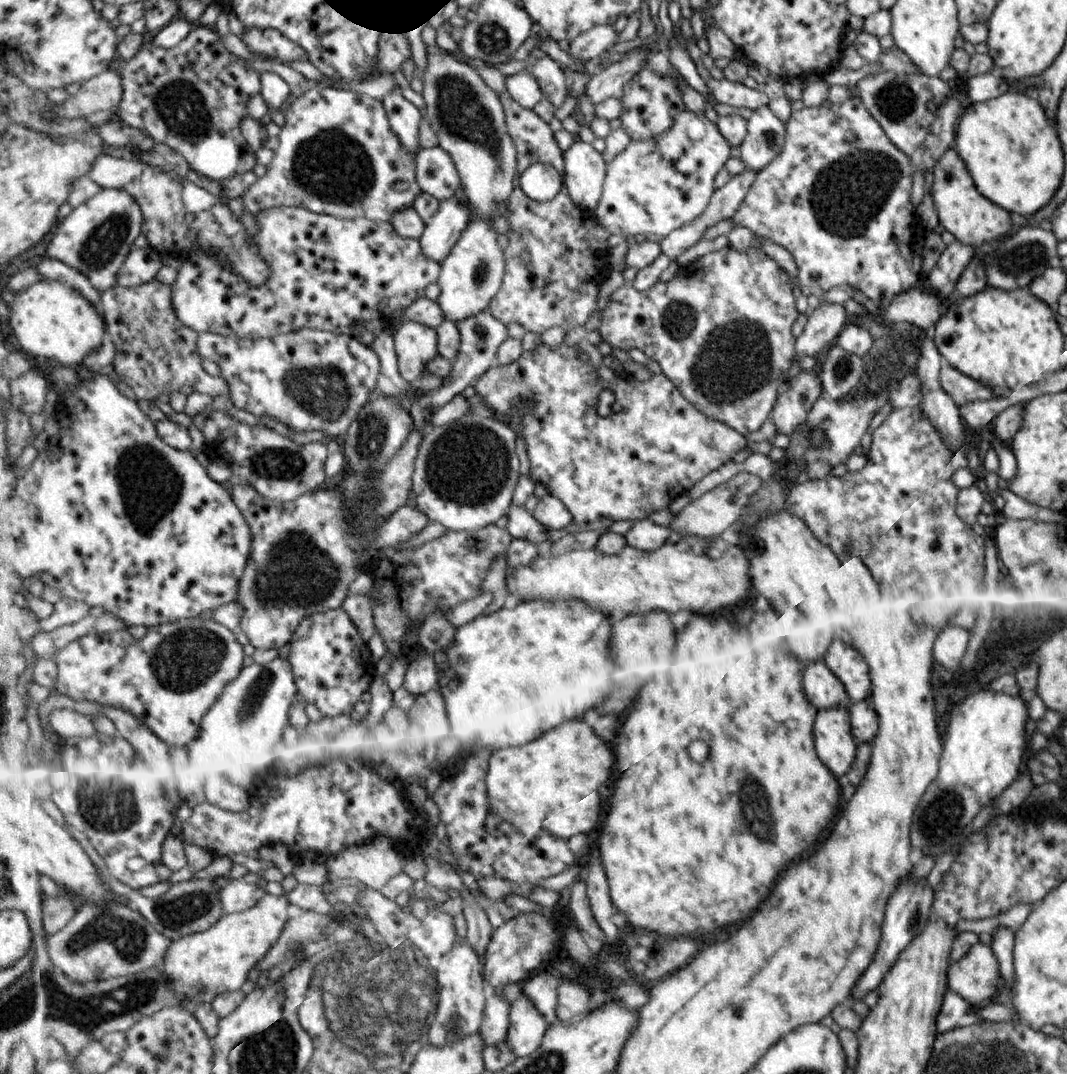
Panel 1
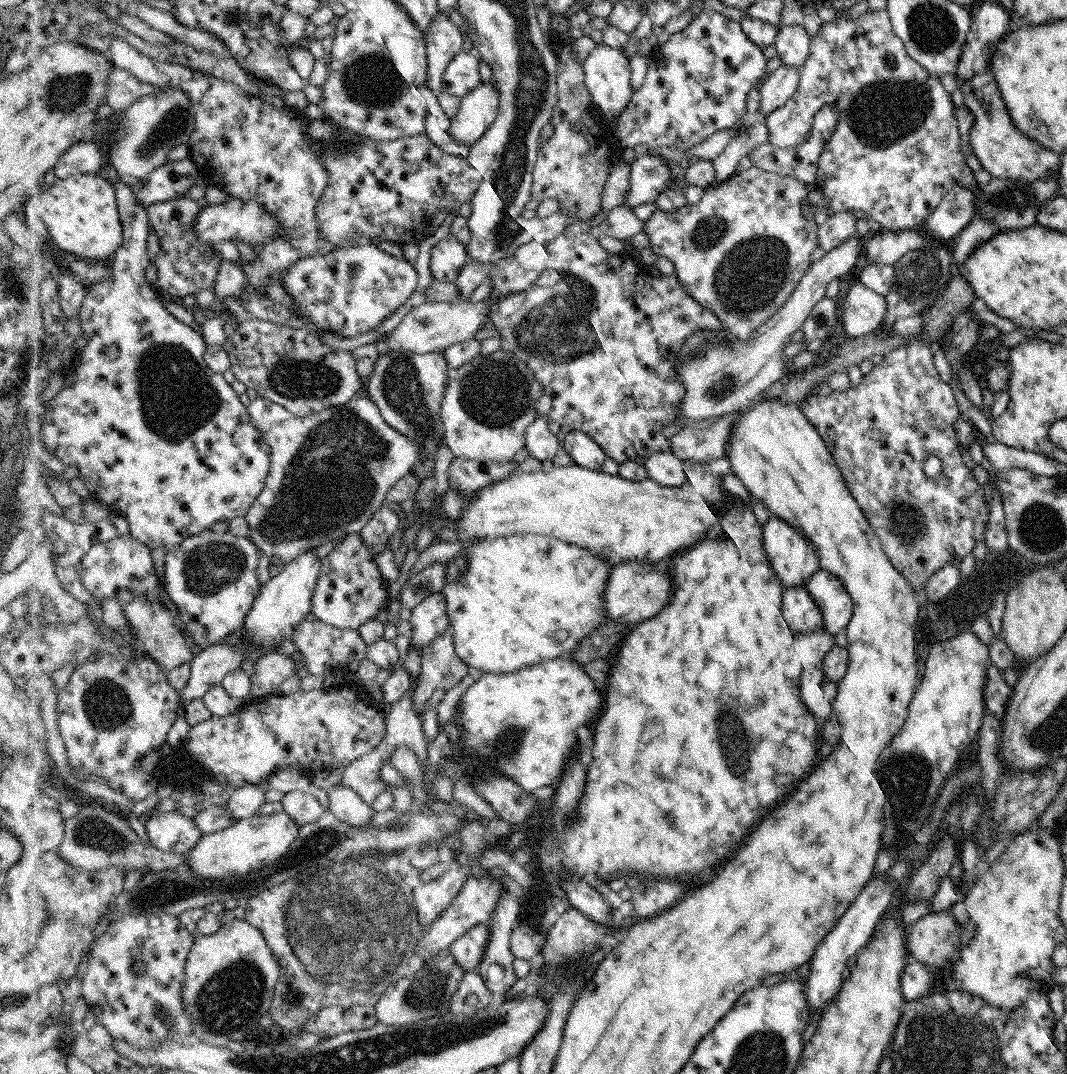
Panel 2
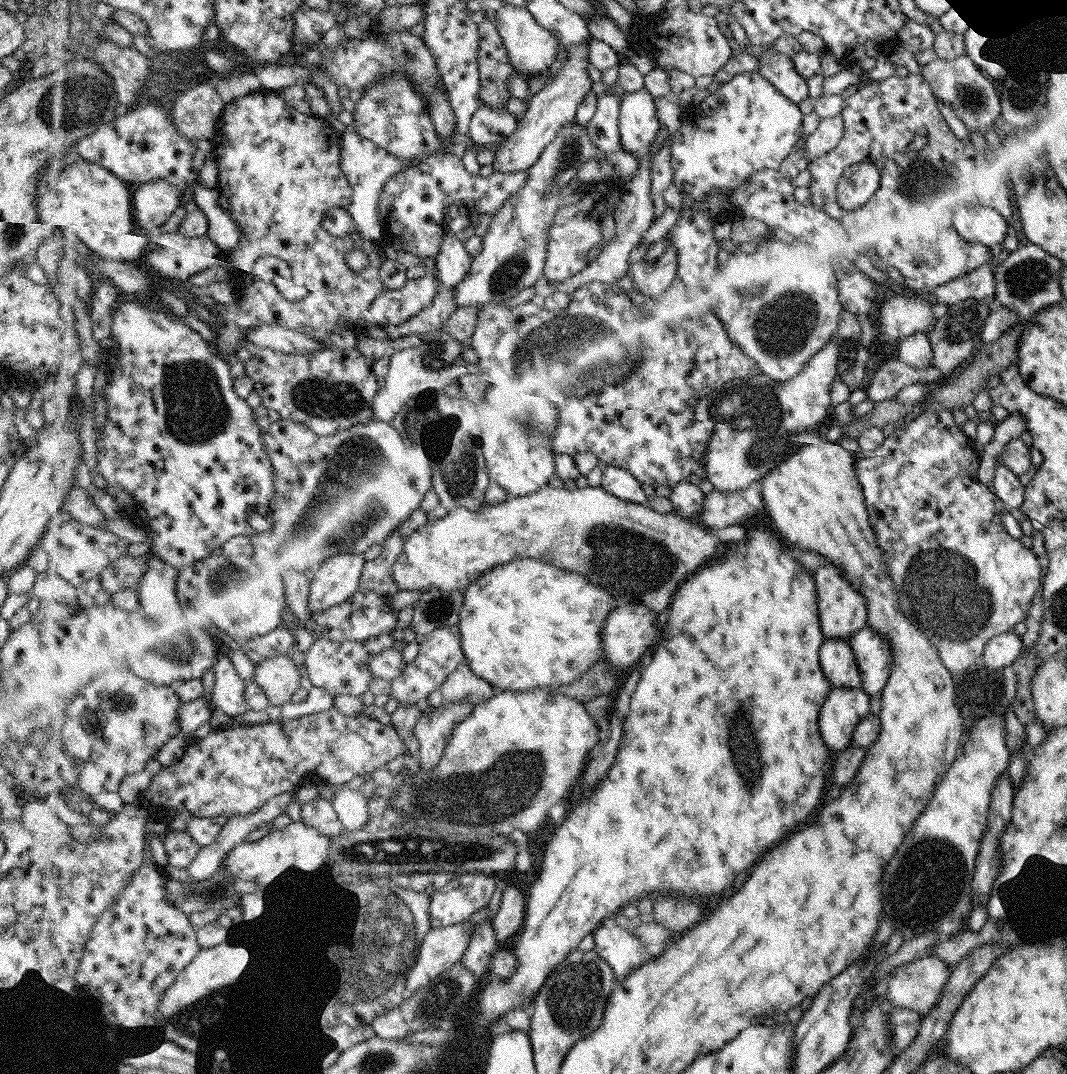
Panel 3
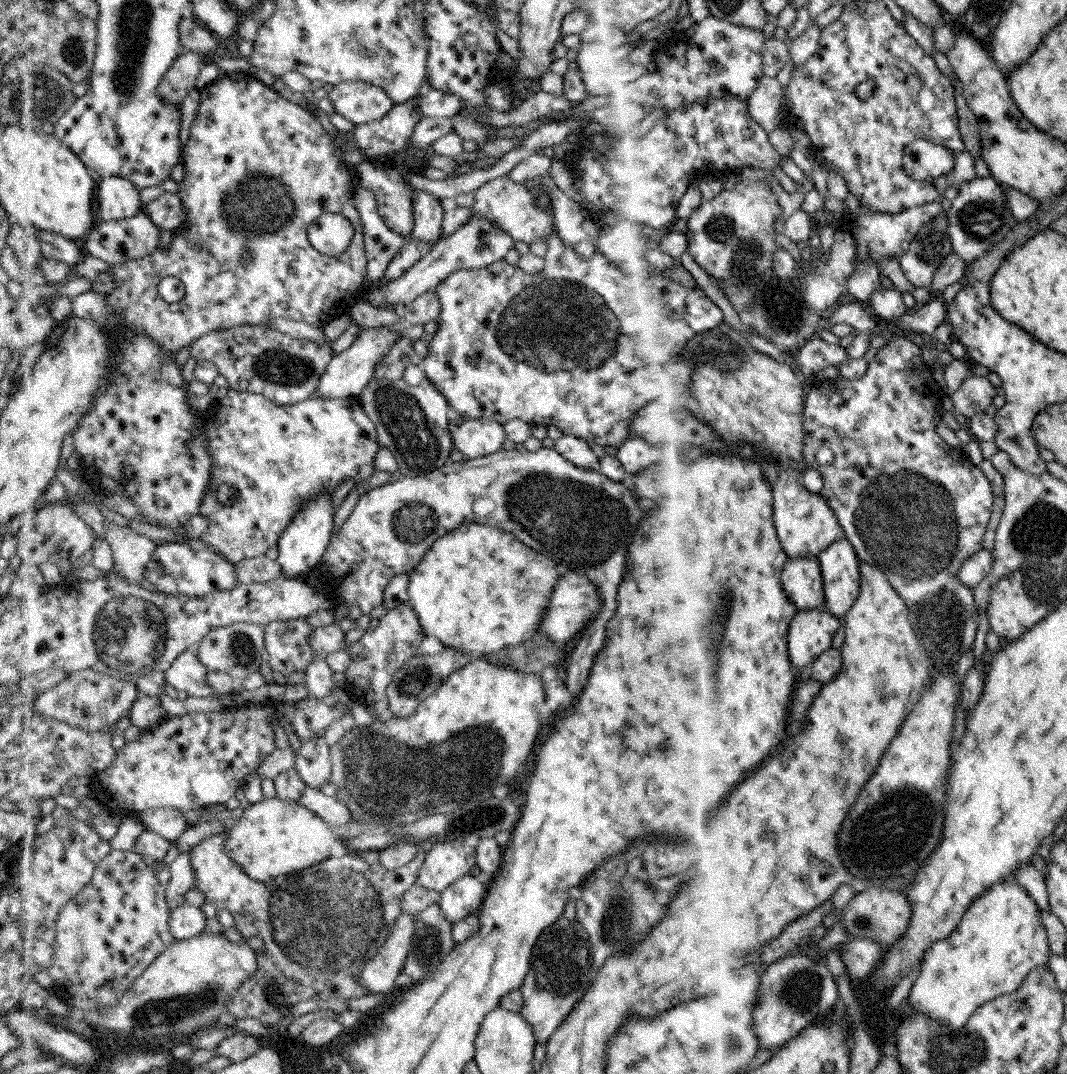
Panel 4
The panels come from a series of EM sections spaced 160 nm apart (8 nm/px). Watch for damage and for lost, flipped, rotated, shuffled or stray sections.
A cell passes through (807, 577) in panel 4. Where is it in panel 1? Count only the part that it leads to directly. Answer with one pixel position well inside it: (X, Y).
(827, 691)

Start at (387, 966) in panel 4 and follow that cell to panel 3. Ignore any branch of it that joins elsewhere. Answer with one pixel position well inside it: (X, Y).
(445, 947)

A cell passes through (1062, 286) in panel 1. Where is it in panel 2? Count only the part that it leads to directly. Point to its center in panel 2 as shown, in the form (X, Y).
(1060, 215)

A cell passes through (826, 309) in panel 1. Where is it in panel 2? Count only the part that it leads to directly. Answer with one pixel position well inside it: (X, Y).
(722, 376)

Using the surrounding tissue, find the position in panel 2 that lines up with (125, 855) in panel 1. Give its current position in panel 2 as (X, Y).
(127, 765)

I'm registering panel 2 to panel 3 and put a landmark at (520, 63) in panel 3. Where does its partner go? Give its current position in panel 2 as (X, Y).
(478, 13)

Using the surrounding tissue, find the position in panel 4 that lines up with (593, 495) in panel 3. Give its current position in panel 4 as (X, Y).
(551, 462)

